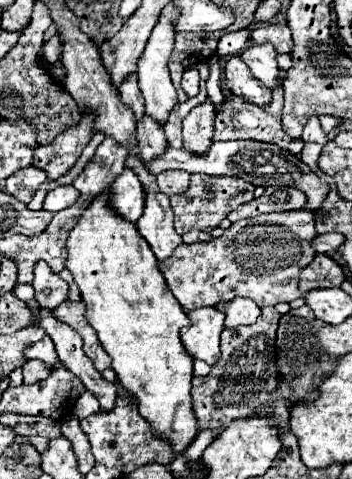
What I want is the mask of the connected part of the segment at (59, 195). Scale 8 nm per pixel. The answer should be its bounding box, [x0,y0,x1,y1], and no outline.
[44,185,78,213]

